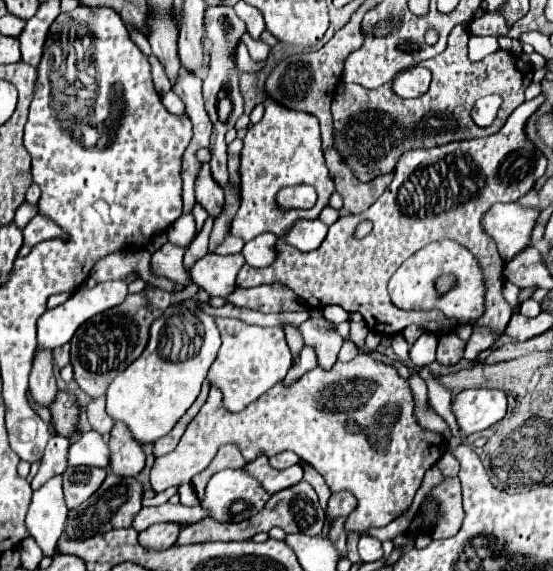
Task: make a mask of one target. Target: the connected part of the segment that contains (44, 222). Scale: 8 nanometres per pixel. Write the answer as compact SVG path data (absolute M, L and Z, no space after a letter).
M36 215L24 229L22 229L22 235L24 235L24 245L32 247L40 241L46 241L46 239L54 239L54 237L60 237L62 231L60 227L52 221L52 219L46 219L42 215Z

